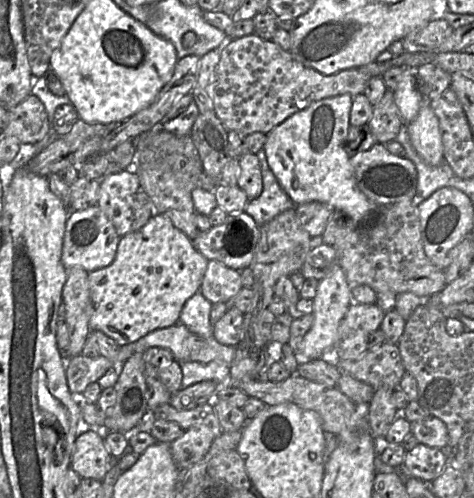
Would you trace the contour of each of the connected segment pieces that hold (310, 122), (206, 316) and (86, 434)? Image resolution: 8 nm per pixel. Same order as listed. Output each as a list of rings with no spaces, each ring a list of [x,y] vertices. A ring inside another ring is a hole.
[[[350,94],[312,102],[267,133],[264,150],[269,168],[296,206],[313,201],[324,203],[333,211],[345,213],[356,230],[371,224],[380,206],[359,190],[345,148],[352,102]]]
[[[198,291],[186,301],[179,322],[194,335],[209,340],[210,337],[213,337],[210,321],[211,308],[212,303]]]
[[[82,427],[75,440],[70,467],[83,478],[102,481],[114,464],[115,458],[108,452],[102,431]]]

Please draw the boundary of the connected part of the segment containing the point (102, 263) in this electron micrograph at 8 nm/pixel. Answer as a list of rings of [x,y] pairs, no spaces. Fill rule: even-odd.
[[[97,206],[83,211],[70,211],[63,238],[62,262],[66,269],[82,268],[92,272],[105,268],[115,259],[120,236],[107,215]]]

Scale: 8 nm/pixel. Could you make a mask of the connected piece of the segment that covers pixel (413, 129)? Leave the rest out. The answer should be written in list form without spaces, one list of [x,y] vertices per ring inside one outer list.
[[[424,100],[418,115],[408,124],[408,134],[414,149],[424,161],[432,166],[445,163],[439,120],[428,101]]]

